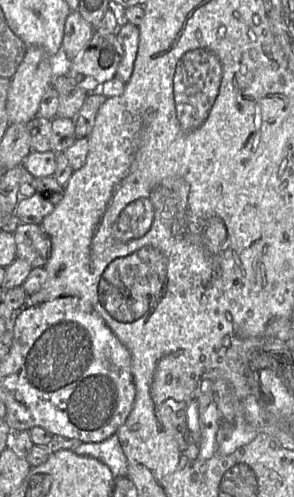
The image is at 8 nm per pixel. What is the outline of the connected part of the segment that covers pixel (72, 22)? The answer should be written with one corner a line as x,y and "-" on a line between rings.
78,10
70,12
65,21
62,42
62,47
70,60
75,58
89,43
93,32
94,28
80,15

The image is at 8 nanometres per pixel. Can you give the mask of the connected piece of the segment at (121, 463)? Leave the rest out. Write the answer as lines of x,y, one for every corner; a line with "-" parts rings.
116,434
101,442
82,442
73,451
76,455
101,461
108,466
114,478
127,477
128,460

